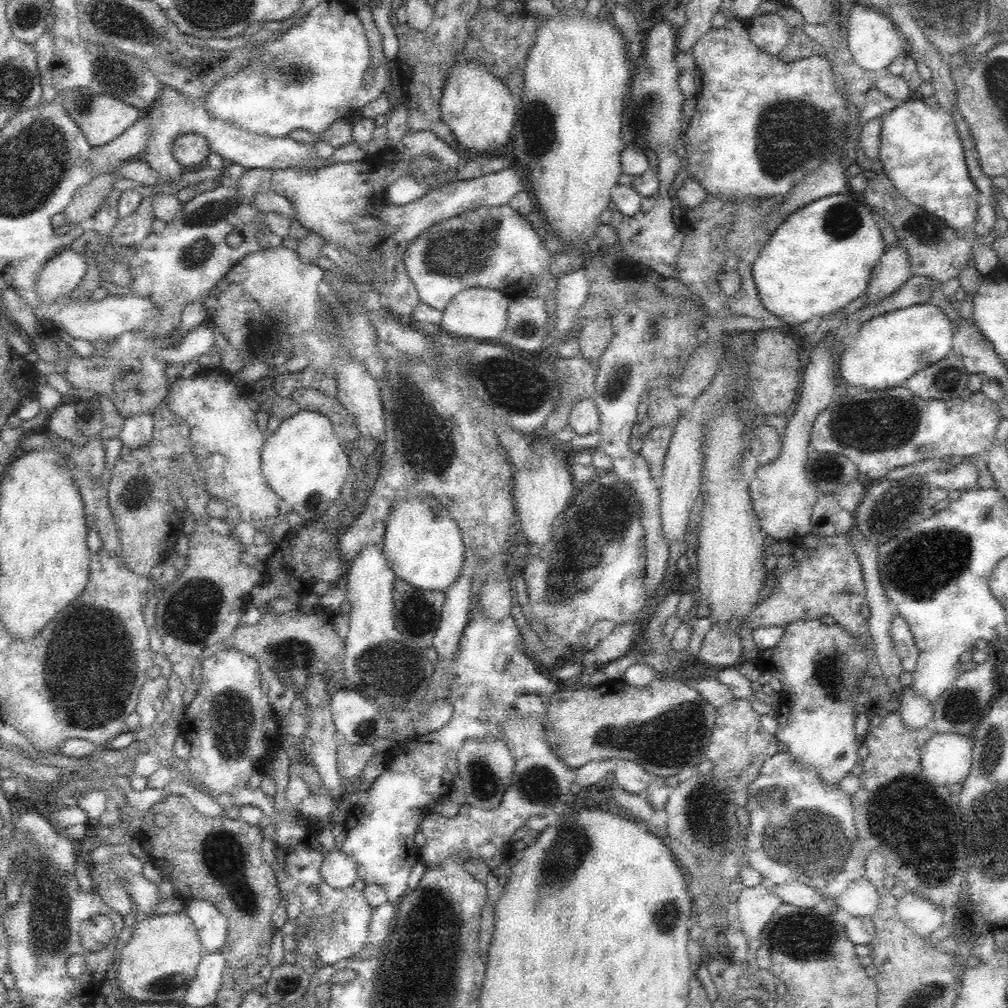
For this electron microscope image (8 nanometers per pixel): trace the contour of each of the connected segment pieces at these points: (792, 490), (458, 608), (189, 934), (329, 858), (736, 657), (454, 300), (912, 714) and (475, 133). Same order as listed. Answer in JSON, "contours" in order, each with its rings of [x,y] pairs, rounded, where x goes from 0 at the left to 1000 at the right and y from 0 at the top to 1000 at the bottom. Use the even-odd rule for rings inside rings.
{"contours":[[[[814,339],[804,353],[804,359],[800,362],[796,380],[792,385],[791,397],[786,403],[782,414],[781,425],[777,429],[777,433],[774,435],[776,440],[772,454],[762,460],[753,461],[749,470],[742,478],[743,491],[745,492],[747,505],[751,510],[756,526],[772,537],[786,536],[786,538],[790,538],[792,542],[794,542],[794,538],[796,538],[800,532],[805,531],[805,510],[807,508],[808,500],[813,496],[815,490],[802,476],[800,455],[804,446],[803,437],[808,419],[812,414],[812,410],[823,401],[825,393],[827,393],[827,383],[829,379],[829,375],[827,375],[827,366],[829,364],[827,363],[828,352],[825,351],[825,349],[821,349],[821,347],[823,347],[823,345],[819,345]]],[[[456,571],[446,583],[440,585],[440,599],[437,620],[431,631],[434,654],[446,658],[451,653],[456,633],[466,613],[469,599],[468,584],[471,577],[466,572]]],[[[184,905],[139,910],[115,951],[117,960],[113,976],[121,985],[121,990],[128,993],[133,990],[130,993],[182,996],[185,981],[192,972],[201,947],[196,924]]],[[[331,840],[321,848],[318,868],[325,879],[341,883],[354,872],[354,859],[347,848]]],[[[708,620],[700,629],[693,651],[708,661],[732,661],[737,657],[735,640],[729,626]]],[[[471,285],[456,289],[446,297],[438,309],[438,325],[446,331],[454,331],[454,333],[492,337],[500,327],[503,306],[507,297],[500,291],[484,286]]],[[[902,683],[893,686],[892,705],[897,718],[905,723],[924,720],[927,703],[925,696],[911,690]]],[[[452,60],[440,85],[436,106],[452,143],[486,153],[506,141],[512,121],[512,105],[510,95],[500,81],[471,62]]]]}

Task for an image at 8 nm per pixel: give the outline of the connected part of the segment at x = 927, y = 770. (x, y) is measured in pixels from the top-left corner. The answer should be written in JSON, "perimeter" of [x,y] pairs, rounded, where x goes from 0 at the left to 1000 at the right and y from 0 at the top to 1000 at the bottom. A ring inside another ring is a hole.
{"perimeter":[[[929,727],[914,743],[916,771],[927,780],[944,780],[960,772],[965,758],[964,731]]]}

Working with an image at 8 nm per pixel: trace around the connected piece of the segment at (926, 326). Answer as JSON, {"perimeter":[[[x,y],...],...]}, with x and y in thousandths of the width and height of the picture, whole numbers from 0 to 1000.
{"perimeter":[[[921,300],[919,302],[907,302],[901,306],[885,308],[875,313],[868,313],[859,319],[854,320],[854,325],[846,333],[845,339],[839,341],[837,349],[833,355],[831,371],[833,375],[849,385],[855,387],[877,387],[877,385],[887,385],[887,383],[898,382],[901,375],[909,369],[925,363],[928,359],[938,355],[943,350],[945,319],[929,302]]]}

